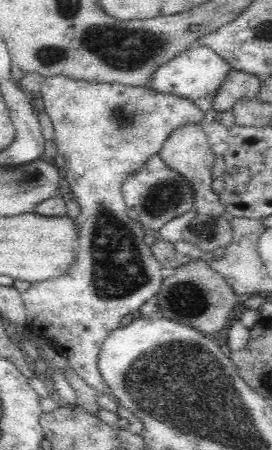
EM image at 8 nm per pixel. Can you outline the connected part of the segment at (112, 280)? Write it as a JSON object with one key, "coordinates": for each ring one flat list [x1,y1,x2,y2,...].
{"coordinates":[[64,75,45,77,39,96,54,128,52,141,57,146,57,154,66,161,65,179,70,186,70,196,80,207,80,214,73,218,78,231,78,248,71,265,62,274,33,282,22,292,27,326,34,337,50,341,65,356,69,368,88,386,98,393,110,395,110,387,103,380,97,363,102,341,111,330,118,328,124,316,134,314,156,295,164,278,160,273,161,264,144,242,147,231,126,215,128,210,120,191,122,181,159,152,171,130,187,122,204,123,209,117,196,107,194,100,144,90,140,86,126,86,119,82,91,83]]}

